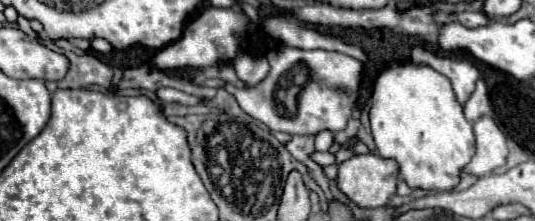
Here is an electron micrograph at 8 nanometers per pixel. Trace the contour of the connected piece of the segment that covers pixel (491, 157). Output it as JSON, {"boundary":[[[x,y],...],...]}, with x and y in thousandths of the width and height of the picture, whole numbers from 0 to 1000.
{"boundary":[[[897,529],[886,557],[890,584],[890,701],[882,729],[864,765],[871,792],[916,792],[920,774],[935,765],[946,738],[950,665],[946,611],[931,584],[923,538]]]}

